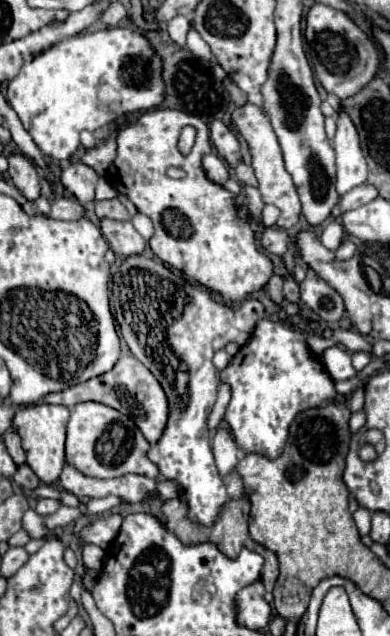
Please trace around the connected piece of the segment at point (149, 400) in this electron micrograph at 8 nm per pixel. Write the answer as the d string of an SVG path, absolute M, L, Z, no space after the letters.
M123 356L113 366L113 370L109 370L97 378L91 378L83 384L71 386L63 392L55 392L55 394L45 396L47 404L63 404L67 408L73 408L77 402L87 402L87 400L101 402L101 404L111 406L111 408L123 412L125 416L129 416L151 444L155 444L159 440L159 436L163 434L167 414L169 414L167 396L165 396L161 384L155 380L155 376L139 360L135 360L135 356Z

